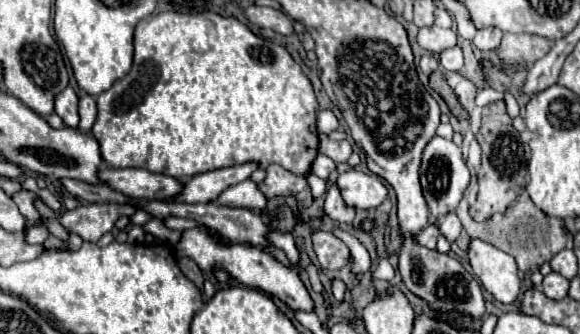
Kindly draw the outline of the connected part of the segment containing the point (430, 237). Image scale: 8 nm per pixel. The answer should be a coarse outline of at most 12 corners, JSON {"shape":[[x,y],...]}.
{"shape":[[429,223],[419,233],[419,243],[435,249],[439,227]]}

